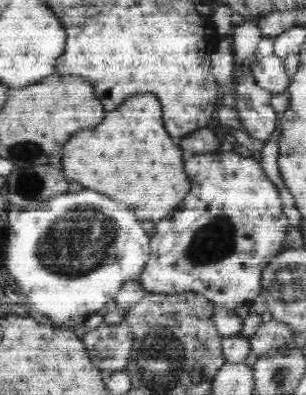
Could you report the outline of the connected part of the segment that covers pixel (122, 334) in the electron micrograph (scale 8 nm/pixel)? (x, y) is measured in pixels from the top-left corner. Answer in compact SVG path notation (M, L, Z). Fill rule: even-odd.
M101 324L83 337L91 361L106 373L123 370L135 347L128 325Z

